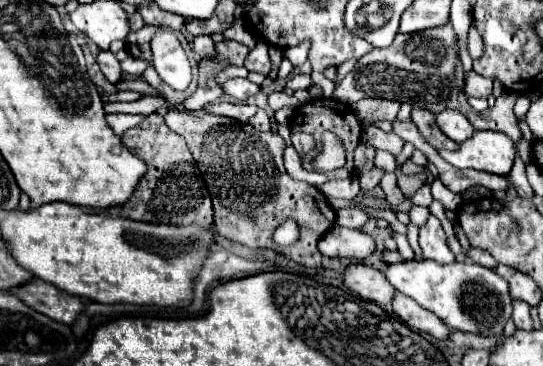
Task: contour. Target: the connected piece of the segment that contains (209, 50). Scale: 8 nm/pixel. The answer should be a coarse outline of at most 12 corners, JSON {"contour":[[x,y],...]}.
{"contour":[[208,35],[194,39],[194,51],[216,59],[214,41]]}

